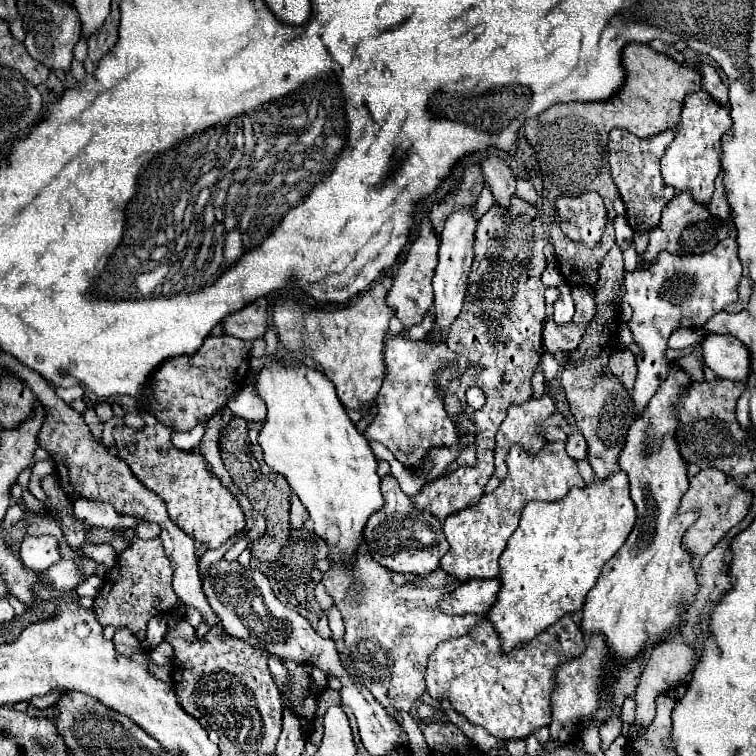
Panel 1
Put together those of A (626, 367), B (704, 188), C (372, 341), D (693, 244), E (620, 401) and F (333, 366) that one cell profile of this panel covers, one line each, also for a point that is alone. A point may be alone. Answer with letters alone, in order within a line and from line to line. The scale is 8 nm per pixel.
A
B
C F
D
E

